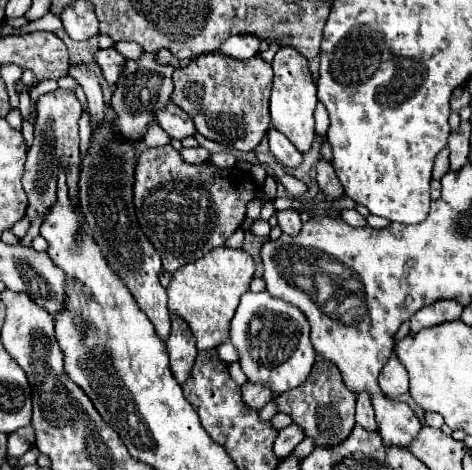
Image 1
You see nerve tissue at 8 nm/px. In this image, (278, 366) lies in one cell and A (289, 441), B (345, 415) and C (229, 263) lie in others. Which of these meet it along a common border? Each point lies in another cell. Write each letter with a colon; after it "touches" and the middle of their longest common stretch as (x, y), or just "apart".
A: apart
B: touches (302, 383)
C: touches (233, 315)

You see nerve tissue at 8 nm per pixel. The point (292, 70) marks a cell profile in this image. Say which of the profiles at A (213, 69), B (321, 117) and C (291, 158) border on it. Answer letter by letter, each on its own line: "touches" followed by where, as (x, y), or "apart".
A: touches (269, 94)
B: touches (314, 118)
C: touches (287, 139)

